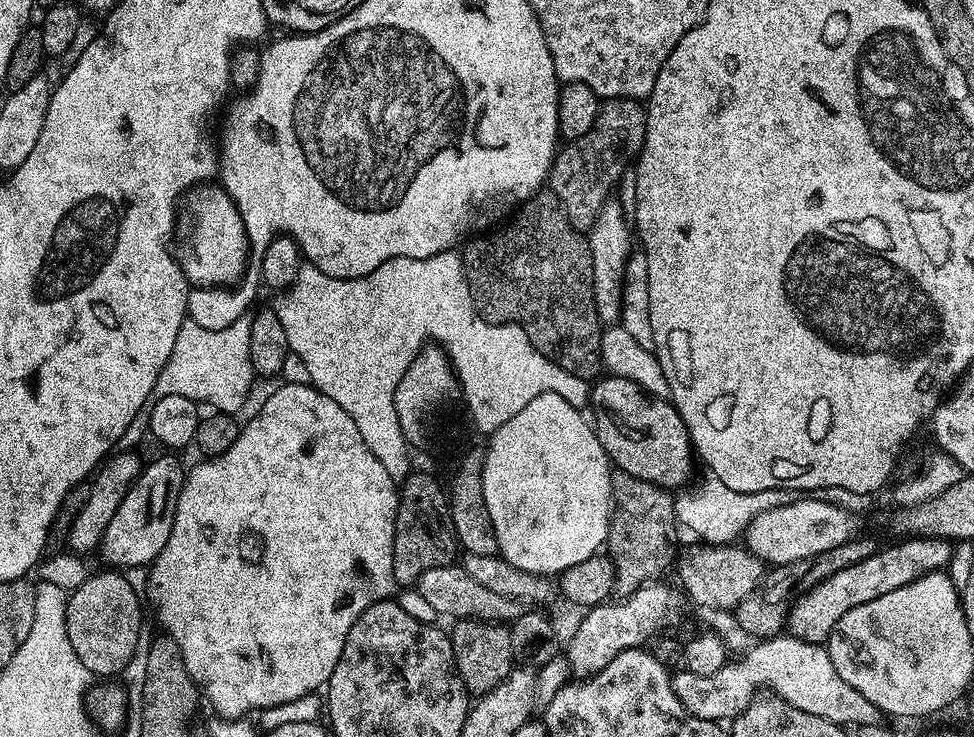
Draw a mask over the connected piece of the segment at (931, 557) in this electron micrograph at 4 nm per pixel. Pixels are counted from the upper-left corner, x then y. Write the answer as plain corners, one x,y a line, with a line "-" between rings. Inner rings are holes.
914,536
897,541
889,548
881,547
870,558
854,566
838,570
832,576
824,576
819,581
821,584
814,585
805,596
797,595
788,609
787,631
811,644
824,644
828,635
836,631
836,624
846,610
854,610
854,606
862,602
874,602
874,598
882,598
882,594
890,594
890,590
898,590
898,586
906,586
919,576
945,571
952,560
953,545
947,540

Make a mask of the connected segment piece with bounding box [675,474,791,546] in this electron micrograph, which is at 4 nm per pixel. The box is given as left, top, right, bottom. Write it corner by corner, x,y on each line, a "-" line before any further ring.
708,474
705,477
705,480
697,488
689,487
687,491
680,494
685,494
685,496
677,495
675,502
676,524
679,527
689,528
700,539
697,541
708,546
732,544
739,541
758,514
773,510
775,507
786,506
791,502
788,496
784,496
787,491
784,488
765,492
739,492
730,490
730,486
725,486
714,475

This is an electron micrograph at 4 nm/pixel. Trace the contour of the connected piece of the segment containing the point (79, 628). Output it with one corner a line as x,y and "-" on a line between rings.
104,570
108,572
100,572
97,576
89,575
80,586
70,592
68,596
68,609
66,610
66,634
70,640
71,646
74,648
74,654
77,655
78,662
86,668
89,674
93,677
97,676
116,676
128,663
132,660
132,655
136,652
136,647
140,644
140,600
142,604
141,595
131,588
127,578
116,570

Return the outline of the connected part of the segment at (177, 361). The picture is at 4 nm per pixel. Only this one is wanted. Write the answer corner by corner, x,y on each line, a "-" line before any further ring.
190,318
185,319
183,326
178,330
178,338
174,338
174,350
170,350
166,364
155,379
151,397
158,400
164,396
185,396
197,404
210,404
210,408
219,413
235,415
243,406
246,389
249,388
251,380
254,380
250,362
251,325
251,319
245,318
235,320
222,330
206,330
206,326
198,326
198,322

